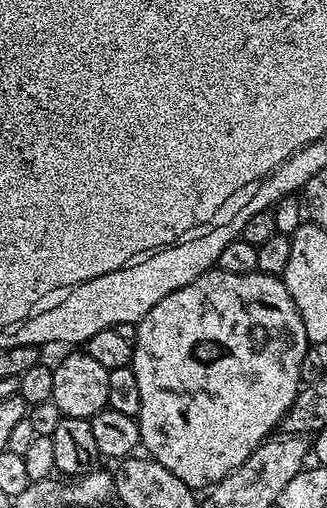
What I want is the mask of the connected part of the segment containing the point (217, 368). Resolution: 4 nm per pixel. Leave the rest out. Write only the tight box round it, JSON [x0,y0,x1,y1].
[132,267,308,487]

